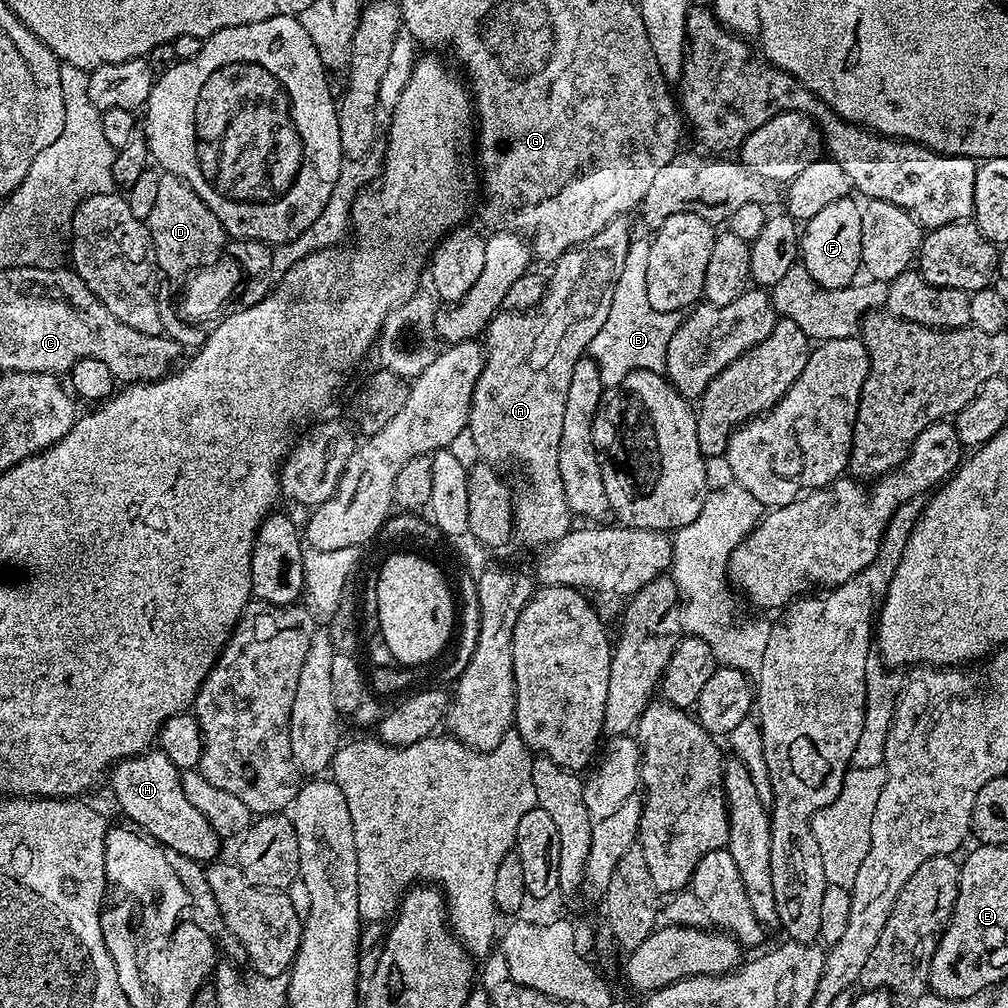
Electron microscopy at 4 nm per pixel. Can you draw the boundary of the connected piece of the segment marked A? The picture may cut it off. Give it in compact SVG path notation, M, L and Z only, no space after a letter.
M628 216L614 218L594 238L585 244L571 248L554 262L552 280L547 281L544 296L535 308L528 311L501 310L488 323L482 336L486 349L482 374L476 379L472 395L472 409L468 415L467 435L472 435L472 444L481 461L493 466L500 464L520 464L528 475L525 486L514 500L512 526L515 539L520 539L528 548L554 544L569 532L574 520L568 511L566 494L562 490L562 478L558 474L558 442L562 438L562 413L566 410L566 393L570 387L570 373L574 362L588 352L590 342L606 314L610 314L610 302L616 293L616 285L622 276L622 262L630 250L634 233Z

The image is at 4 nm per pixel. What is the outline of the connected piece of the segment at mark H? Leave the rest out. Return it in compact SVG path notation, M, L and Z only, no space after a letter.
M159 750L118 760L110 772L112 792L121 810L133 820L131 823L141 833L147 834L157 844L165 844L170 850L178 850L178 854L191 860L215 861L219 857L216 855L220 852L222 838L213 830L210 822L206 822L206 818L202 818L202 814L190 806L182 791L181 775L181 769L176 768L174 762L170 762L170 758Z

